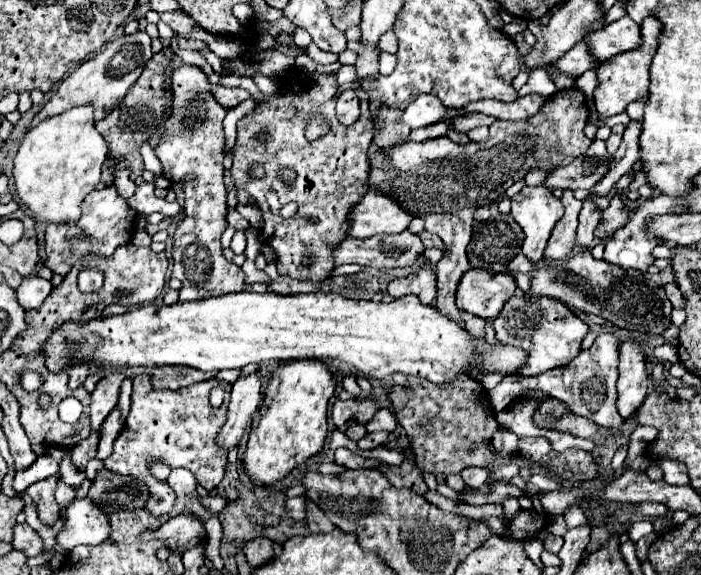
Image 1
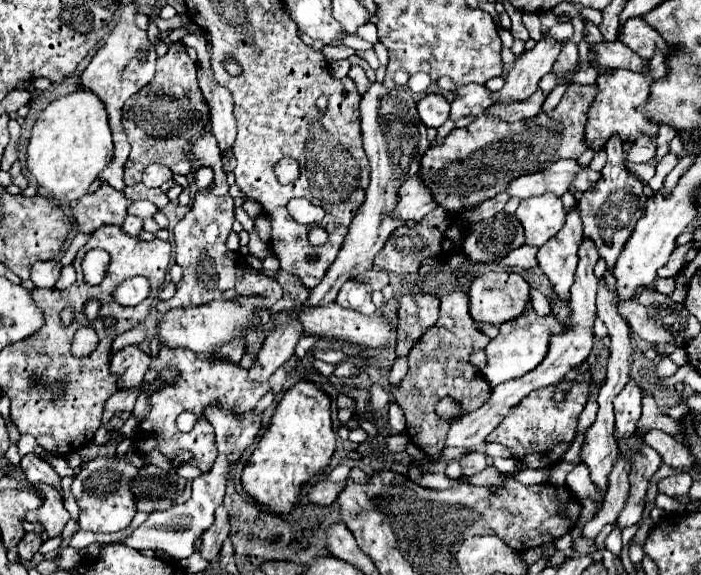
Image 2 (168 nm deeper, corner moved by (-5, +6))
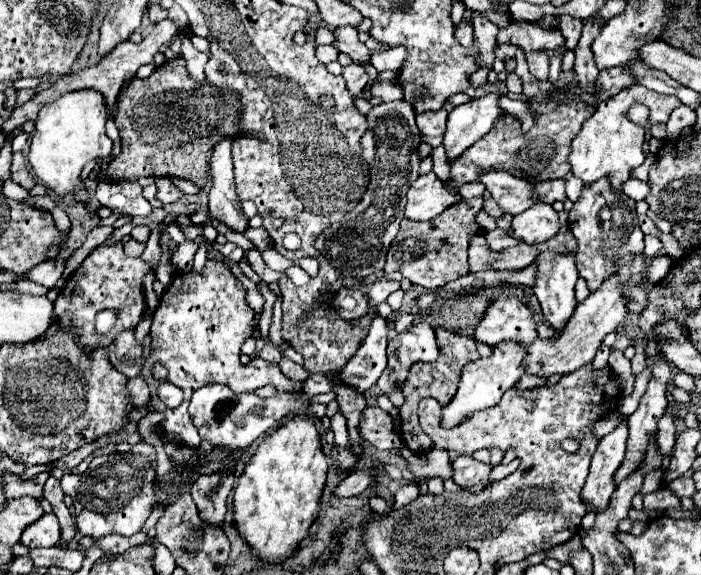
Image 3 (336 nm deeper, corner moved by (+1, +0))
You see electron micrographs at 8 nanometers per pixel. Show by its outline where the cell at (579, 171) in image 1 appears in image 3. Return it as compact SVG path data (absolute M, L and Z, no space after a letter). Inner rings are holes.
M504 170L486 172L480 176L480 182L490 190L496 204L508 214L520 214L540 202L530 182L520 180Z

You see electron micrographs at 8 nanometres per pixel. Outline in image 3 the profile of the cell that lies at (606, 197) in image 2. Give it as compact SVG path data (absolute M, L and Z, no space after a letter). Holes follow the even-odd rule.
M600 178L598 182L584 186L578 202L568 212L570 230L578 240L576 268L578 274L588 282L590 292L596 292L602 286L602 282L612 272L616 272L616 262L624 254L644 250L644 232L638 226L636 202L630 200L622 190L616 192L610 186L612 184L608 182L608 178Z

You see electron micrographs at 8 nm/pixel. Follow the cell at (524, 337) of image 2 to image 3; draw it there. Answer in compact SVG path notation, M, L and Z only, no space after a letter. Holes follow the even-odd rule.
M500 342L500 344L496 344L490 358L480 358L476 362L470 362L462 370L460 386L458 386L458 392L456 392L454 400L448 406L444 406L444 410L442 410L442 422L446 424L446 428L456 426L458 422L462 422L466 416L470 416L476 410L486 410L486 408L498 404L502 394L508 388L512 388L524 376L524 366L522 364L524 364L526 356L528 356L528 348L524 344Z

